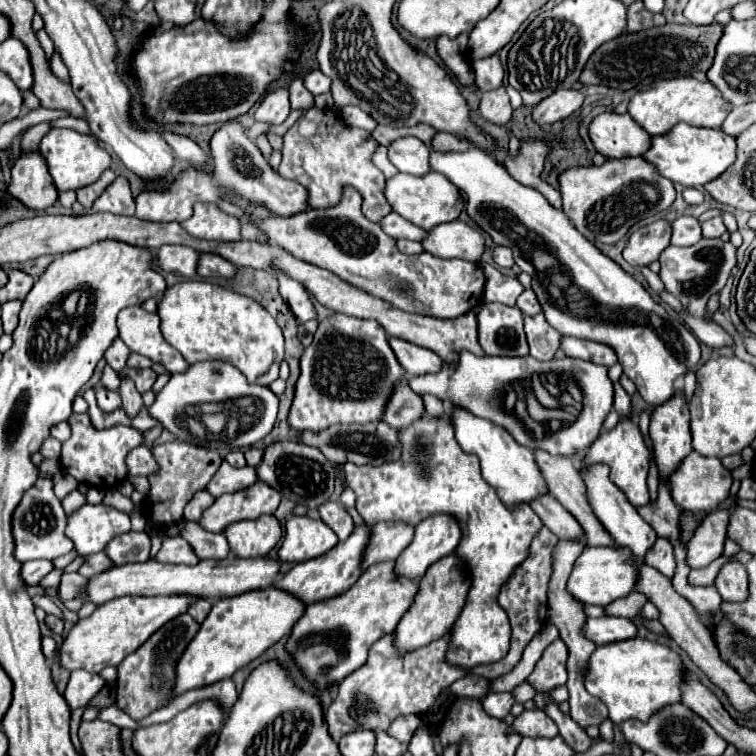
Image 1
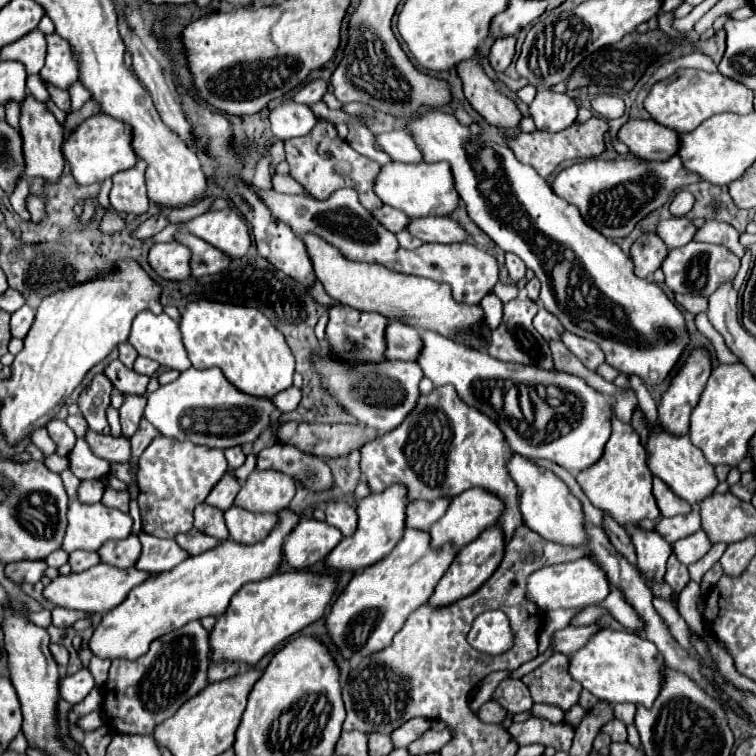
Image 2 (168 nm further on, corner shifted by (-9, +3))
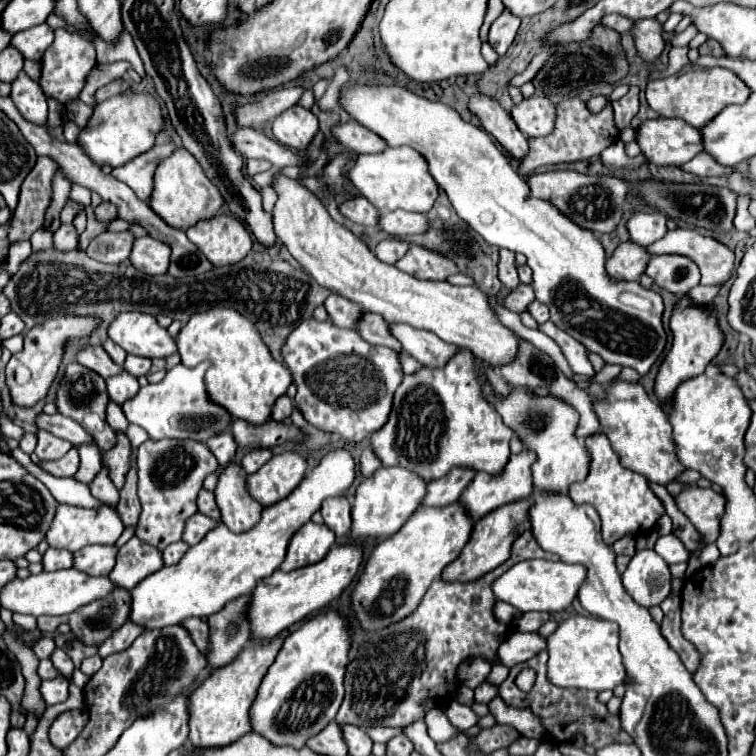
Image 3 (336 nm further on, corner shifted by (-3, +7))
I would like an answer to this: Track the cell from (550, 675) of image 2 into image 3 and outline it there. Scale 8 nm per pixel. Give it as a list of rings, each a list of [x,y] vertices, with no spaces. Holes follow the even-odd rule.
[[[540,651],[530,661],[524,661],[524,663],[520,663],[520,665],[516,665],[516,667],[510,669],[510,673],[508,673],[506,681],[500,685],[500,693],[498,693],[504,699],[504,703],[506,705],[512,705],[512,707],[520,707],[520,709],[526,707],[536,717],[540,717],[542,727],[546,731],[546,737],[552,739],[552,743],[556,743],[556,745],[570,743],[570,739],[574,739],[576,735],[582,735],[584,741],[586,741],[586,745],[592,745],[594,749],[606,747],[610,743],[628,743],[630,745],[632,743],[630,735],[620,727],[620,719],[618,717],[612,717],[608,713],[606,705],[598,701],[598,693],[594,693],[594,691],[582,691],[582,689],[558,689],[556,685],[550,685],[548,677],[546,677],[546,657],[548,657],[548,653],[546,651]],[[524,667],[532,667],[538,673],[536,685],[532,687],[530,693],[522,693],[514,685],[516,675]]]

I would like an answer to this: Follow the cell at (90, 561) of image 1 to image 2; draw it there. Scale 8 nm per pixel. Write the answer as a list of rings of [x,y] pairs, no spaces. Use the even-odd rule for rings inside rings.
[[[74,551],[74,553],[70,553],[70,567],[76,573],[80,573],[84,569],[90,569],[90,567],[94,567],[98,563],[100,563],[100,555],[96,551],[92,551],[92,553],[88,553],[88,551]]]

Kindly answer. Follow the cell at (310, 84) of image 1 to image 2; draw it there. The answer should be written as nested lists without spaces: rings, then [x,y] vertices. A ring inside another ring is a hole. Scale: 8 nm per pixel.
[[[314,79],[310,83],[306,83],[296,95],[294,95],[294,101],[298,103],[306,103],[306,105],[312,105],[316,101],[320,101],[324,97],[324,93],[328,91],[328,83],[324,79]]]

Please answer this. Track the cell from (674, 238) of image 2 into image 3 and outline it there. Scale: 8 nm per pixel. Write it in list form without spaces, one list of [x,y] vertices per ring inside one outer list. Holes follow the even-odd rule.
[[[634,213],[628,223],[628,235],[630,235],[630,241],[636,243],[636,245],[652,245],[654,241],[662,239],[666,235],[666,217],[662,213]]]

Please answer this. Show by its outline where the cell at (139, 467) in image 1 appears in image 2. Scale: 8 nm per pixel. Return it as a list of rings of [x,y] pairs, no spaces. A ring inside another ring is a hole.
[[[88,431],[88,443],[98,457],[104,457],[112,463],[130,463],[132,461],[132,445],[126,437],[112,437]]]

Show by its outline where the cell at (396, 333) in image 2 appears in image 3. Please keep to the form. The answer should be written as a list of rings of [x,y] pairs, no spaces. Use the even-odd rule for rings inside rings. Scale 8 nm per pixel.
[[[364,311],[362,317],[358,319],[356,329],[364,337],[364,341],[368,341],[370,345],[384,345],[394,351],[400,351],[402,347],[398,345],[398,341],[394,341],[394,337],[390,337],[390,329],[386,329],[386,325],[388,323],[380,315]]]

